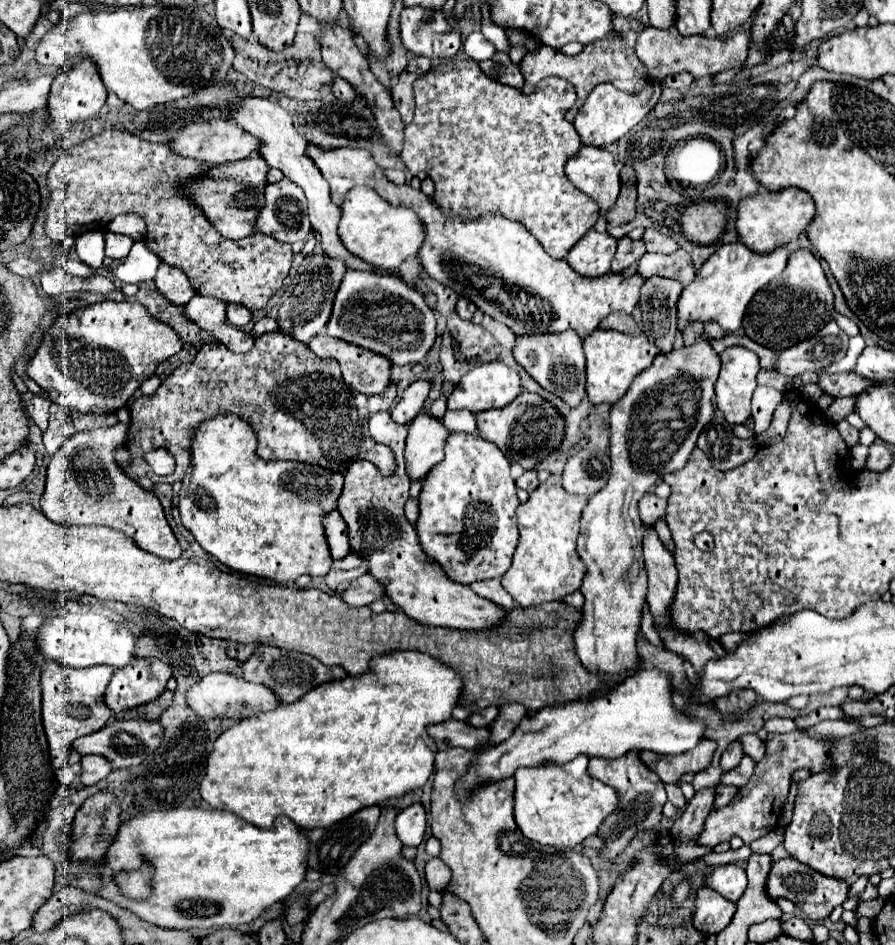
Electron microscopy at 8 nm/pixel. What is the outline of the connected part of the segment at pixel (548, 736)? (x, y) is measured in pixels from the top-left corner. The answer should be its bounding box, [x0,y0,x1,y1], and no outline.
[457,668,705,798]

